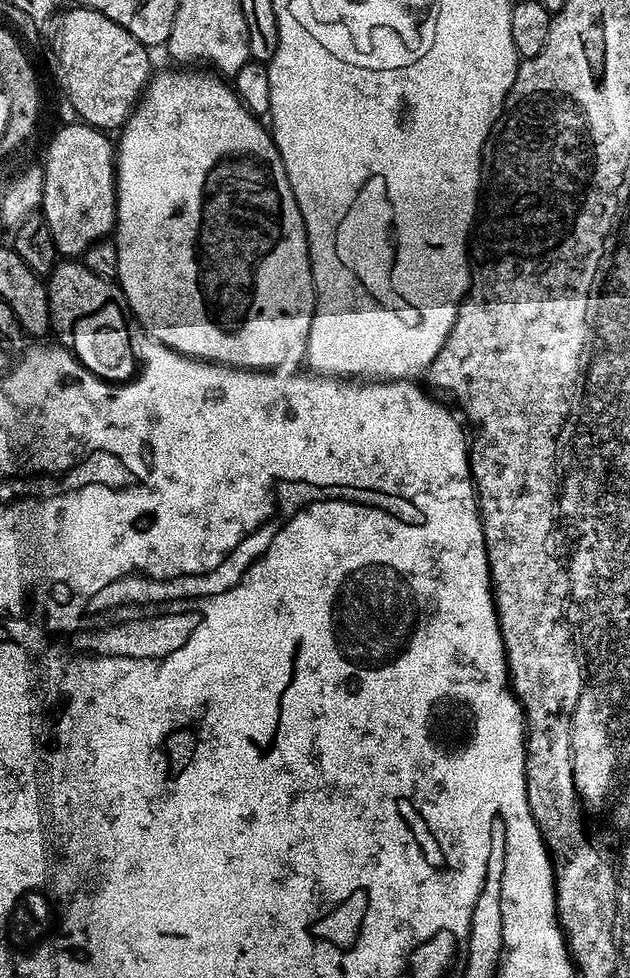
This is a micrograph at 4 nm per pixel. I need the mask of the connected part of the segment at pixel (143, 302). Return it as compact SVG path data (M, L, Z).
M176 70L180 72L160 72L149 79L138 103L132 110L128 121L119 129L120 141L117 139L114 144L116 153L116 227L114 229L114 239L118 250L118 270L115 279L118 281L119 291L122 296L128 299L128 304L132 307L134 315L140 319L139 327L159 344L164 344L174 352L180 352L183 356L191 356L193 360L206 360L213 364L225 364L231 368L250 368L253 370L296 370L299 364L303 365L306 360L306 342L310 338L310 322L316 313L316 286L312 283L312 259L308 257L308 235L304 229L304 219L298 210L298 202L292 193L292 187L288 181L288 175L284 169L284 163L280 157L276 143L272 140L271 131L264 128L259 119L253 116L250 110L236 96L236 89L232 87L227 79L213 74L208 70Z

